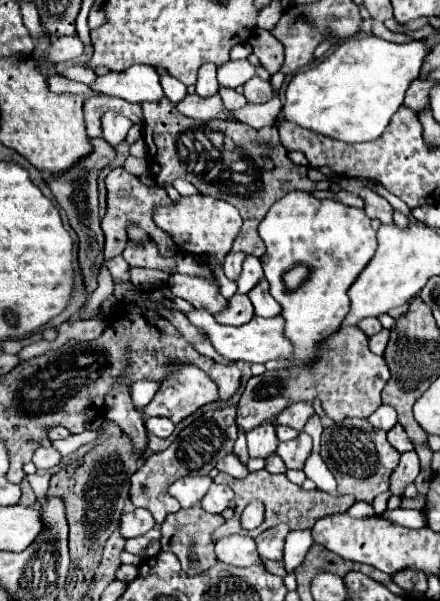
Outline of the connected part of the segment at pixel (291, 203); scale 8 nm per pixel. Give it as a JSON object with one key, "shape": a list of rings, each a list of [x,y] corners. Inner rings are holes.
{"shape":[[[287,193],[281,201],[277,201],[265,219],[259,225],[259,235],[267,245],[265,255],[261,257],[265,277],[271,285],[271,295],[281,303],[283,307],[283,317],[285,317],[285,335],[293,341],[295,353],[287,361],[267,361],[267,369],[281,369],[289,365],[307,365],[311,363],[317,353],[315,347],[319,341],[335,333],[343,321],[343,317],[349,311],[349,299],[347,299],[347,289],[353,285],[357,275],[365,269],[365,265],[371,261],[377,249],[377,233],[371,227],[371,219],[365,215],[363,209],[355,209],[349,205],[343,205],[333,199],[315,199],[309,193]],[[285,265],[309,265],[311,273],[307,281],[303,281],[297,289],[289,291],[283,283],[283,273],[289,271],[291,267],[285,269]]]}

